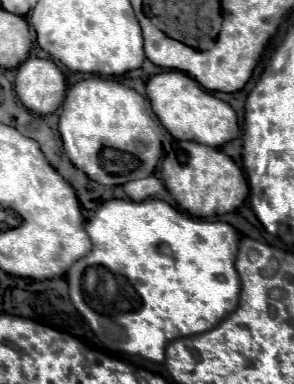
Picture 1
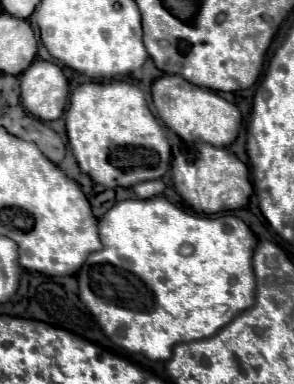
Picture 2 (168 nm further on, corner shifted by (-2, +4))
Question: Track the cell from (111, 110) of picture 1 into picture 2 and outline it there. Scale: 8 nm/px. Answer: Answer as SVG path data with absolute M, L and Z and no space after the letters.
M106 81L106 83L84 83L72 93L65 110L65 127L68 144L80 169L90 175L94 183L108 189L134 187L138 181L152 181L166 175L170 167L170 145L162 133L162 126L146 105L144 93L126 81Z

